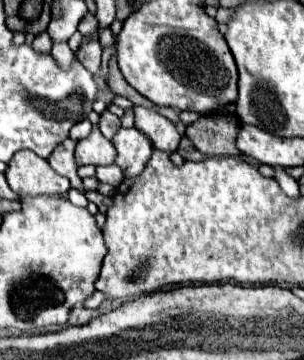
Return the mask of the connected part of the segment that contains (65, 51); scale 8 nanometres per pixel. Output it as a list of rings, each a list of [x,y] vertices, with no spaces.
[[[57,42],[57,44],[53,44],[51,54],[53,54],[53,58],[55,58],[63,68],[69,68],[69,64],[71,64],[71,60],[73,60],[73,50],[69,48],[67,42]]]

